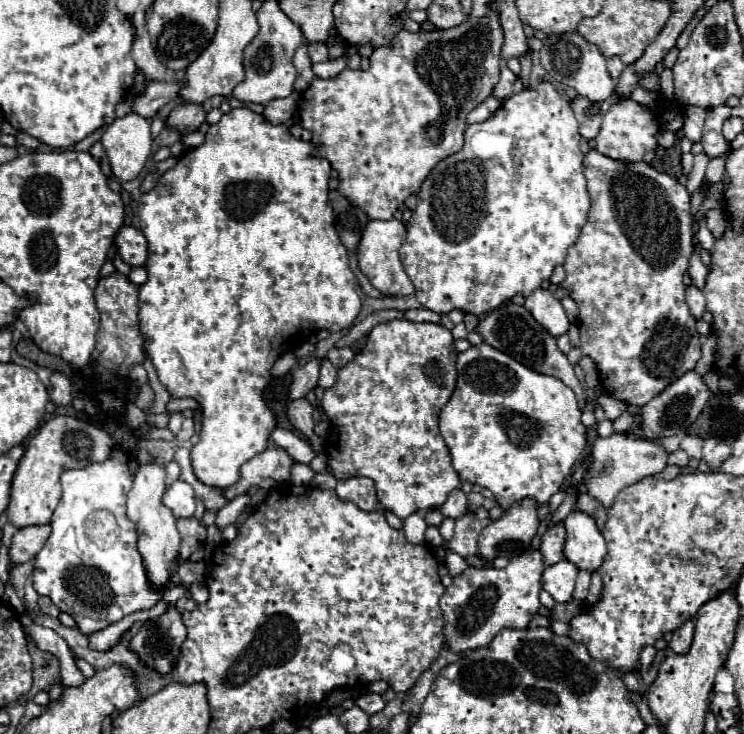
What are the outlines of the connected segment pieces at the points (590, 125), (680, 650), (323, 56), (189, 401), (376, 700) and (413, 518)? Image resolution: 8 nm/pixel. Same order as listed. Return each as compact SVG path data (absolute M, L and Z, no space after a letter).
M576 96L574 100L570 100L570 108L574 110L574 116L580 124L580 136L582 138L586 138L586 140L596 138L596 134L600 130L600 124L602 124L602 118L608 112L610 104L612 104L610 100L590 102L584 96Z
M686 620L680 628L672 632L672 640L668 644L670 650L676 654L684 654L692 644L692 636L694 636L694 620Z
M308 42L308 56L312 62L328 62L328 48L324 42Z
M170 398L168 406L166 406L170 412L184 412L186 408L192 408L192 410L198 410L200 404L194 400L194 398Z
M364 694L354 702L360 710L364 710L366 714L376 714L384 708L384 700L380 694Z
M410 514L406 520L404 520L404 534L406 534L406 540L412 542L412 544L422 544L424 542L424 532L426 532L426 522L422 516L418 514Z

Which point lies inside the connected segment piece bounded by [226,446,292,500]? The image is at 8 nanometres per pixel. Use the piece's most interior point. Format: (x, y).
(274, 462)

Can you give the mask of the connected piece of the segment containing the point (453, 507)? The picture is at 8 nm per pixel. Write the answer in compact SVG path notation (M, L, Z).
M456 488L448 494L446 502L440 506L440 512L448 518L460 518L462 514L466 514L466 506L468 506L466 494L460 488Z

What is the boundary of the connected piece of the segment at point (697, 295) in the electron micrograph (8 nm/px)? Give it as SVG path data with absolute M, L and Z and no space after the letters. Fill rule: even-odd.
M686 286L686 304L694 318L702 318L706 302L704 302L704 294L696 286Z

